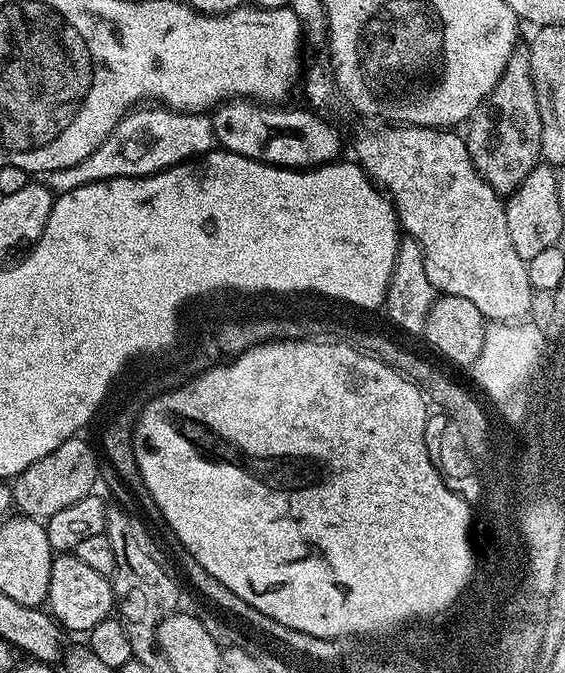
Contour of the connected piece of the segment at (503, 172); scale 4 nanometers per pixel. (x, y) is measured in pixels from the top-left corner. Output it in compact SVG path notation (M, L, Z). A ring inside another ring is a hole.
M518 46L510 54L510 62L506 62L506 70L494 82L494 90L482 98L482 102L472 111L467 121L466 139L470 162L474 162L474 170L488 183L495 192L510 194L541 163L540 154L540 119L538 118L538 104L534 98L534 82L530 78L530 54L527 47Z

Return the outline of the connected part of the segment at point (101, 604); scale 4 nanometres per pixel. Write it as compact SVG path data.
M60 554L50 566L50 590L46 601L47 611L65 633L86 634L98 622L109 619L114 612L112 582L109 577L98 574L91 566L86 566L74 554Z

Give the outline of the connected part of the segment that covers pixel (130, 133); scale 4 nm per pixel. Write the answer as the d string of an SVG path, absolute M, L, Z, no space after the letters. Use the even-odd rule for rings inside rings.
M144 106L129 111L118 126L90 154L82 158L78 166L66 166L62 170L47 173L46 183L53 193L78 190L78 186L93 184L99 180L123 176L152 176L164 172L176 164L183 164L213 151L216 135L212 129L211 115L198 112L173 112L163 106Z

